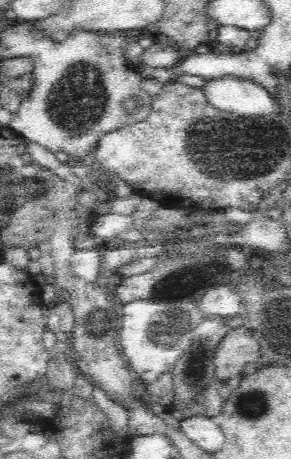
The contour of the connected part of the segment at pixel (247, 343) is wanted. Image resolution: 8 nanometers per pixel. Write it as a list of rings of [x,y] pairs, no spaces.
[[[242,326],[232,328],[222,337],[222,341],[220,341],[218,347],[216,347],[216,353],[214,353],[215,377],[234,382],[243,374],[242,370],[248,363],[259,364],[261,359],[263,359],[263,357],[260,353],[260,346],[256,343],[254,334],[248,331],[248,328]]]

